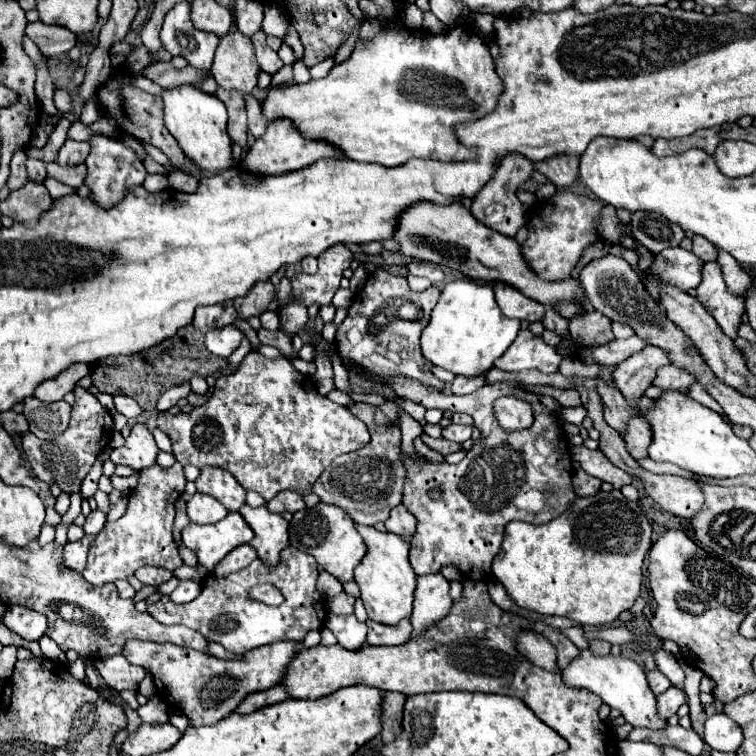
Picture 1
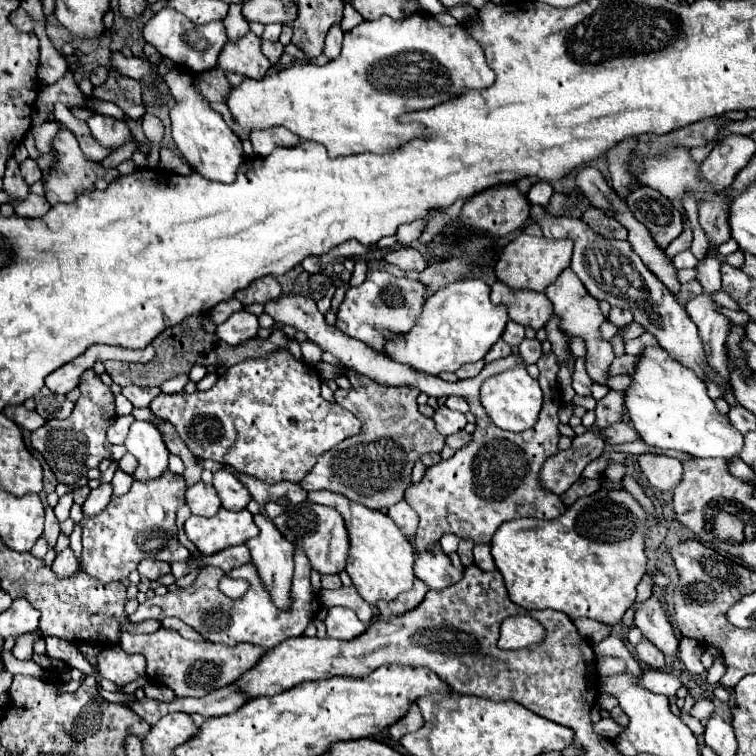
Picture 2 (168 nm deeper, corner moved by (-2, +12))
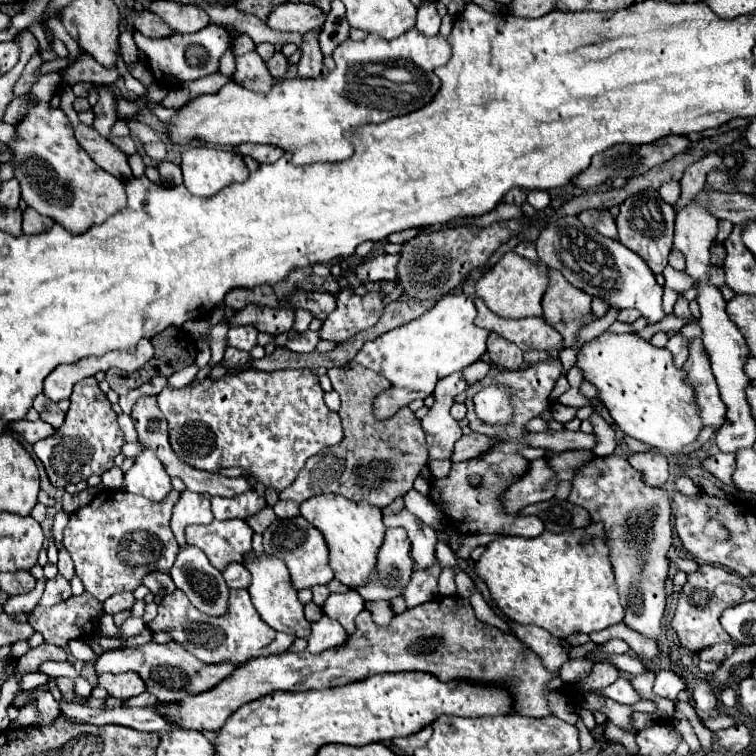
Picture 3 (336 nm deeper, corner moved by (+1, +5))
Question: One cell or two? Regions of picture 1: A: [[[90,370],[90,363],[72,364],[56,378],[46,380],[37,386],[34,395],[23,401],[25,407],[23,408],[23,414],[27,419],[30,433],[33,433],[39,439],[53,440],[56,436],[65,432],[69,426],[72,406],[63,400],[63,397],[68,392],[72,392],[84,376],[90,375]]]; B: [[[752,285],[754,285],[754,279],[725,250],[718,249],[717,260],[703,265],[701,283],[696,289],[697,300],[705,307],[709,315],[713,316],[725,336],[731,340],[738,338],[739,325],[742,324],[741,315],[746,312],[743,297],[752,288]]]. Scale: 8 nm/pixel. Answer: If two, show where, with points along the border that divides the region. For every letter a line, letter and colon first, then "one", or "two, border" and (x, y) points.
A: two, border (33, 396), (47, 402), (62, 399)
B: two, border (716, 260), (726, 287), (733, 294), (738, 294), (742, 298)

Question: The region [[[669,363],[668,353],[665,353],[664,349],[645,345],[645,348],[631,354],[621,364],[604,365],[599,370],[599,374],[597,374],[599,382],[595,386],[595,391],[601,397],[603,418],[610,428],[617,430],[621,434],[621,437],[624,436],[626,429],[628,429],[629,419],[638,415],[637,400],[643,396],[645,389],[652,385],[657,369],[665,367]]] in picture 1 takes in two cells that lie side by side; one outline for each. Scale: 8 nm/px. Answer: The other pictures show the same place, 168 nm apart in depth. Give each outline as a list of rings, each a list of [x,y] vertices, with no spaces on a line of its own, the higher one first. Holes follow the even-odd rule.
[[[645,345],[645,348],[631,354],[617,365],[617,369],[613,370],[614,383],[629,408],[637,409],[637,400],[652,385],[657,369],[669,363],[668,353],[664,349]]]
[[[604,365],[599,370],[599,374],[597,374],[599,382],[595,386],[595,391],[601,397],[605,423],[610,428],[617,430],[623,437],[628,429],[629,419],[637,416],[638,410],[629,408],[623,394],[617,389],[613,378],[614,369],[617,369],[617,365]]]

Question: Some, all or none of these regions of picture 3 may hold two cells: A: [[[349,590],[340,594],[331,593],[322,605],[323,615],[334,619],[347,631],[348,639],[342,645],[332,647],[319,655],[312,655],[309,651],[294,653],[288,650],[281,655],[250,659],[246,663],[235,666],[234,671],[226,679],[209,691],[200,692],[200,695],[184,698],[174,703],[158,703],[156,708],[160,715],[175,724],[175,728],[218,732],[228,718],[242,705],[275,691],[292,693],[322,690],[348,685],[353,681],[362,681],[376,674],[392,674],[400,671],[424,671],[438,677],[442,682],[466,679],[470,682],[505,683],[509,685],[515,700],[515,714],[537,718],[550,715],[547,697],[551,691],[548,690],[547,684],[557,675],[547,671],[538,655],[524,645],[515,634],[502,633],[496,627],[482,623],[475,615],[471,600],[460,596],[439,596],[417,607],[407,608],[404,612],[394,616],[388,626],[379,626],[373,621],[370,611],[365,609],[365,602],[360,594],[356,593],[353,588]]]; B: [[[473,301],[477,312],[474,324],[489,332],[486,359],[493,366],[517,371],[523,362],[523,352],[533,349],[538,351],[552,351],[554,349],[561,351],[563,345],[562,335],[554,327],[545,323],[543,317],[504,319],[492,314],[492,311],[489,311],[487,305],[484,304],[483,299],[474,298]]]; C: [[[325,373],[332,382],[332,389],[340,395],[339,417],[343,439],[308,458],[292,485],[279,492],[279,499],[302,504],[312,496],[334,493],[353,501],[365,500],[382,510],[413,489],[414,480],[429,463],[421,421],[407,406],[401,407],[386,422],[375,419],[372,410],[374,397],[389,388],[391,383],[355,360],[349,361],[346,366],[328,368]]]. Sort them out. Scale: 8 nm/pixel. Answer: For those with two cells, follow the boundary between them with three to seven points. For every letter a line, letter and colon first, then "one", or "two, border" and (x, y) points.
A: two, border (364, 607), (355, 617), (355, 629), (349, 636)
B: two, border (489, 333), (496, 332), (500, 334), (513, 342), (522, 352)
C: one

